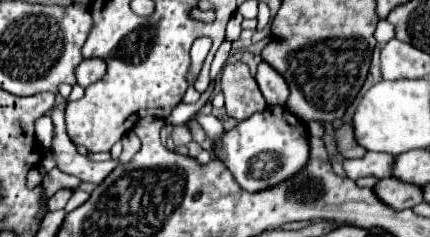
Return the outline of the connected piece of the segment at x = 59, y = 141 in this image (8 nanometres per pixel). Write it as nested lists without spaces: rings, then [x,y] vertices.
[[[65,119],[64,122],[54,122],[54,140],[50,151],[55,156],[56,166],[62,172],[68,172],[68,174],[80,178],[82,182],[100,184],[112,172],[112,168],[120,166],[118,160],[92,162],[86,156],[78,154],[67,134]]]

